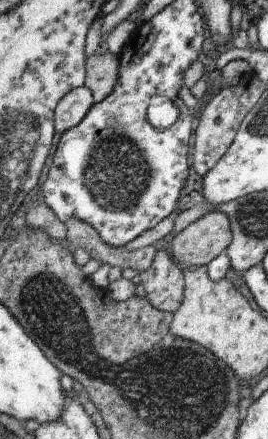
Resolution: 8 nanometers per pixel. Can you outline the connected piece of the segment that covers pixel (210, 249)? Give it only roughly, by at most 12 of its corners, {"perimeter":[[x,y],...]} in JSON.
{"perimeter":[[215,211],[167,238],[177,265],[206,266],[233,241]]}

